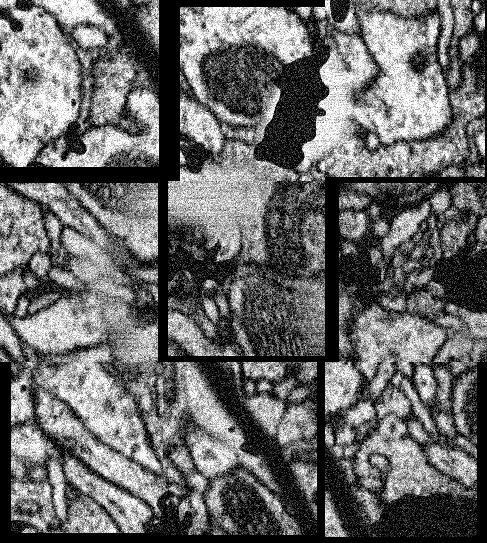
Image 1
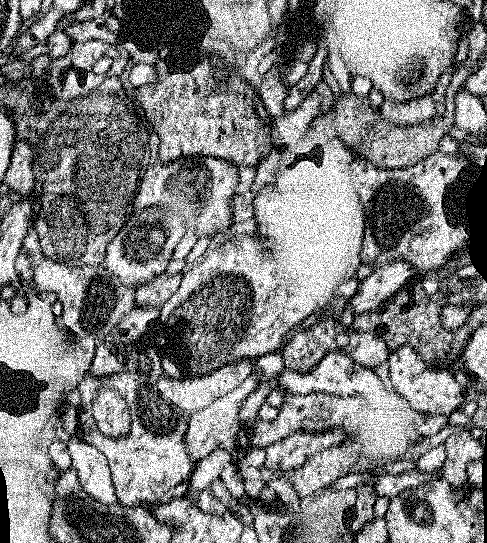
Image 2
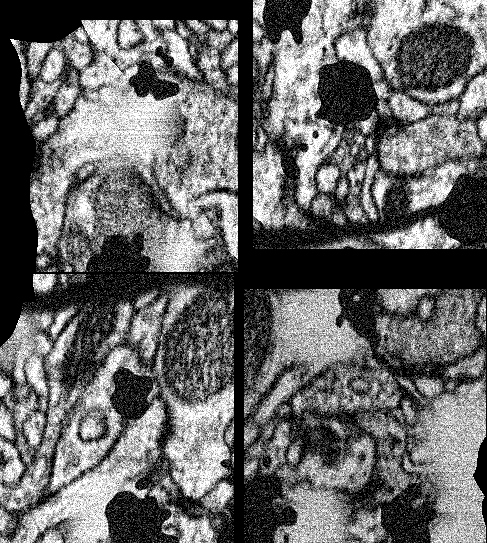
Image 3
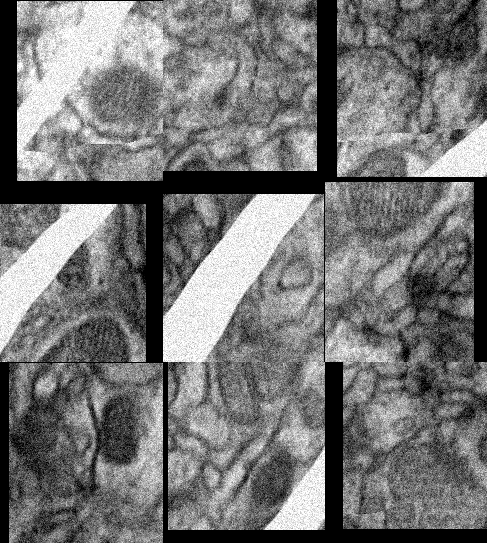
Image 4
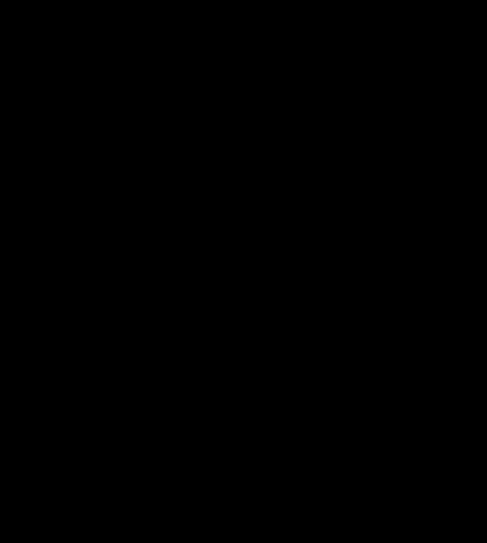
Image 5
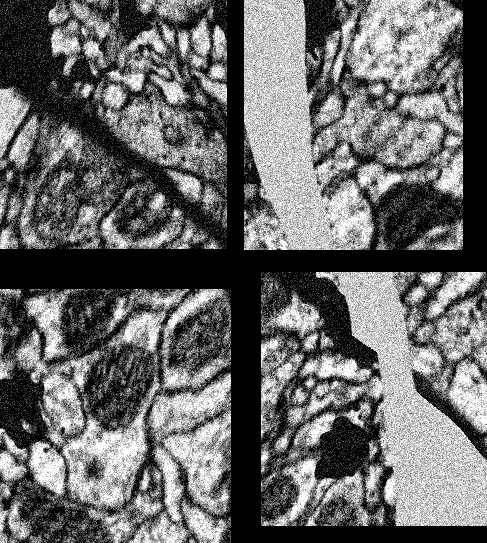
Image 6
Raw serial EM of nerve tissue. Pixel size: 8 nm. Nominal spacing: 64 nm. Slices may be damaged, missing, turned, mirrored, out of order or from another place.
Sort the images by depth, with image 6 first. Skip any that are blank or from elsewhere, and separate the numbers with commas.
6, 2, 4, 3, 1

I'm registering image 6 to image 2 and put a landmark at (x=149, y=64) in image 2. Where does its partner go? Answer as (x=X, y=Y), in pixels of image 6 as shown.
(x=110, y=81)

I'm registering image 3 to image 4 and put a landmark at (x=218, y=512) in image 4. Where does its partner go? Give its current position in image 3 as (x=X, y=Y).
(x=51, y=350)

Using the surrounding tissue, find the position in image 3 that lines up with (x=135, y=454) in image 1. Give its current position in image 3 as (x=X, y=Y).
(x=56, y=481)

